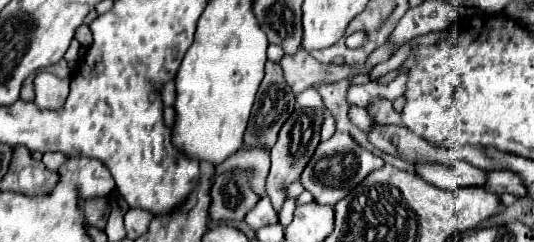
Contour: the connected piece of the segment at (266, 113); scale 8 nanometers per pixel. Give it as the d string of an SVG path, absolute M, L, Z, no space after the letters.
M268 60L266 74L258 88L250 122L244 134L244 146L266 144L268 148L272 148L280 126L294 112L294 102L296 96L290 86L286 86L282 66Z

